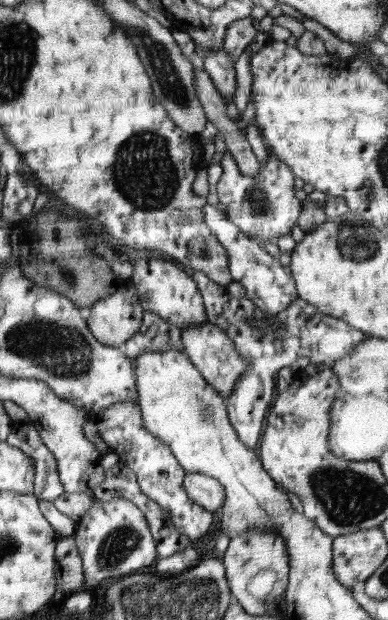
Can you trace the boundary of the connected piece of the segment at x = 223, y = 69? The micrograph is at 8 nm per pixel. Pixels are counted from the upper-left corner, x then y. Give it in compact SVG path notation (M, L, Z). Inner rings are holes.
M210 52L204 56L204 70L211 76L219 93L230 101L236 92L236 68L228 52Z

